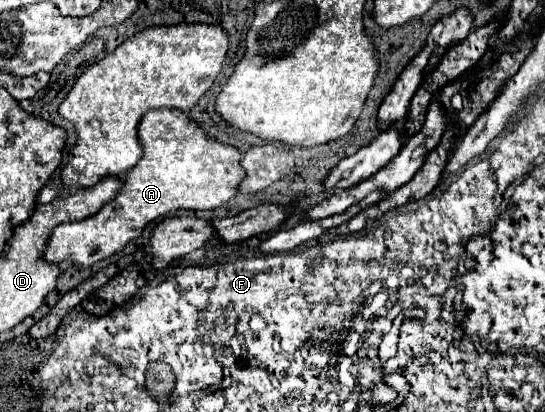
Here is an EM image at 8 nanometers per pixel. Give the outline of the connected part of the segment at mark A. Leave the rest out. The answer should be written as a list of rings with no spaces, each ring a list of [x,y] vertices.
[[[162,108],[162,110],[150,110],[142,116],[138,124],[138,140],[142,146],[142,158],[134,168],[126,172],[126,178],[122,182],[122,188],[118,190],[116,198],[108,202],[98,214],[82,220],[82,222],[70,222],[70,224],[58,224],[46,244],[44,260],[52,264],[60,264],[64,260],[72,260],[74,266],[92,266],[114,252],[122,250],[130,240],[136,240],[144,228],[156,220],[166,216],[168,212],[176,210],[212,210],[222,206],[226,200],[230,200],[236,194],[238,184],[244,178],[244,170],[240,168],[240,152],[228,144],[222,144],[218,140],[212,140],[204,134],[202,128],[194,124],[182,110],[174,108]]]

